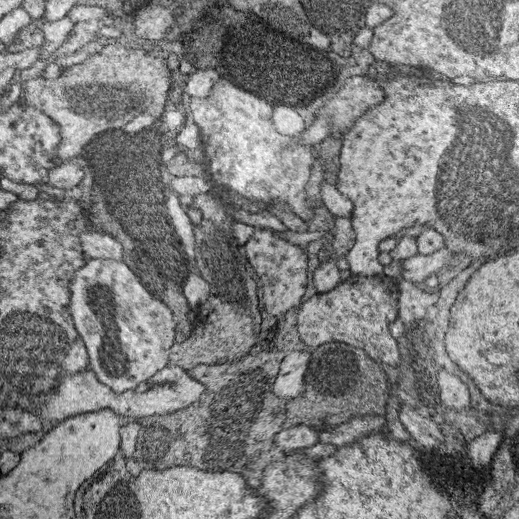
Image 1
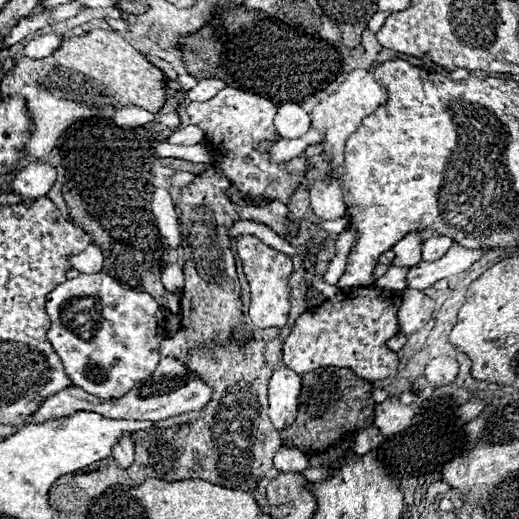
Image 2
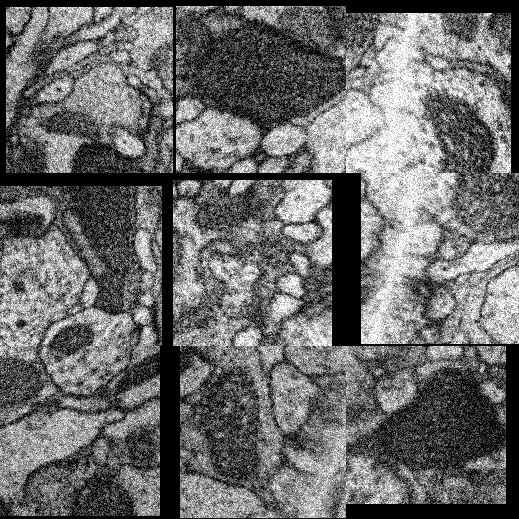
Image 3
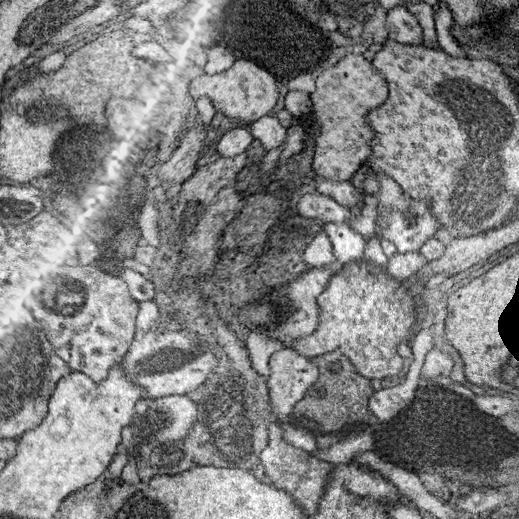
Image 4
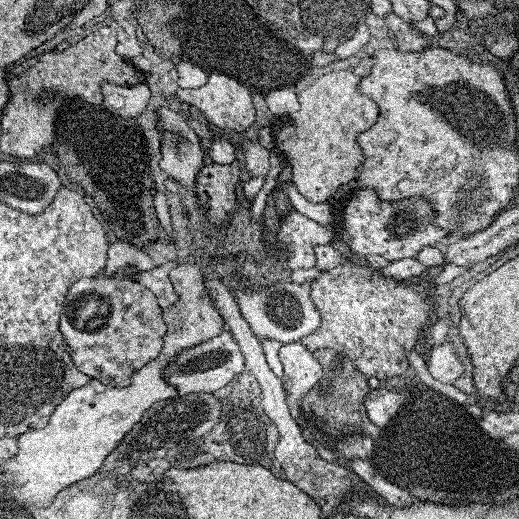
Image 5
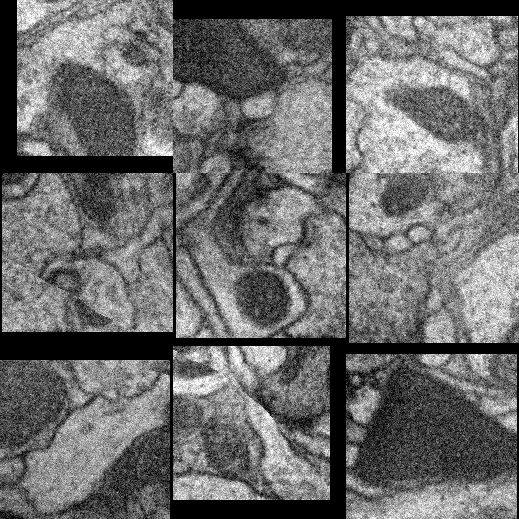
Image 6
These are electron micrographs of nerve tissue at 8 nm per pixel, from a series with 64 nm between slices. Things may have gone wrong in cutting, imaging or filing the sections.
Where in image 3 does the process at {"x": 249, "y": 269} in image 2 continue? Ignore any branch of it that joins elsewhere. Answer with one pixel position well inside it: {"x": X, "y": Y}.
{"x": 237, "y": 275}

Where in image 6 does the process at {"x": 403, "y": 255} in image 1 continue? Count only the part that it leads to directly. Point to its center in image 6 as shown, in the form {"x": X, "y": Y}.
{"x": 373, "y": 203}

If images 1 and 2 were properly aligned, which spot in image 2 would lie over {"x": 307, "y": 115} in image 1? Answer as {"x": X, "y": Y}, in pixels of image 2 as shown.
{"x": 315, "y": 112}

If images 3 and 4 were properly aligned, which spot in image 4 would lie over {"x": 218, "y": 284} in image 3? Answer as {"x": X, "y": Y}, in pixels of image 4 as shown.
{"x": 242, "y": 269}

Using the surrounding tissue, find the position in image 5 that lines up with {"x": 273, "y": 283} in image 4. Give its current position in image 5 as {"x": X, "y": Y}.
{"x": 275, "y": 288}

